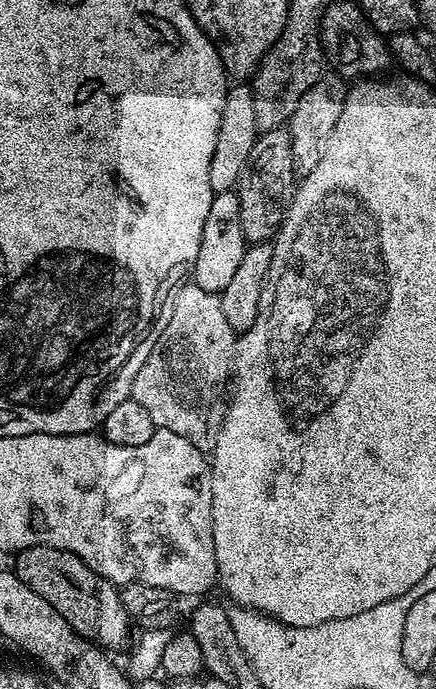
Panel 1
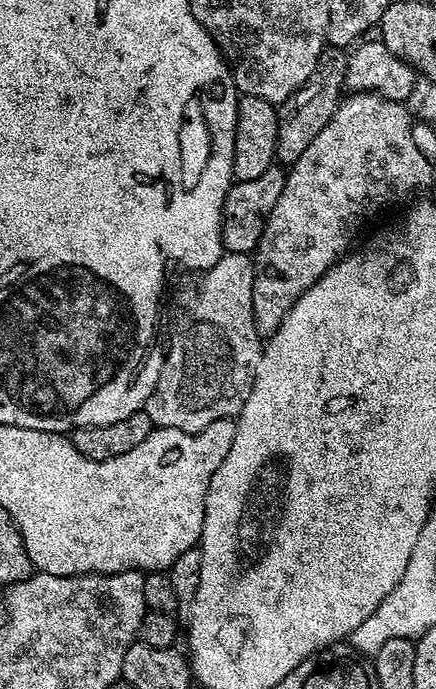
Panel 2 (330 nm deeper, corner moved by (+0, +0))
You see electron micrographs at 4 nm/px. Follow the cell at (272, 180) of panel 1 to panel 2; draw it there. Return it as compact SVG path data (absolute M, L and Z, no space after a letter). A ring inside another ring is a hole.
M325 47L324 52L318 58L318 66L314 66L314 74L310 74L310 78L306 78L306 82L302 82L302 86L298 90L294 90L294 94L290 94L290 98L286 98L279 104L278 111L278 142L276 143L276 160L281 165L291 166L292 164L292 130L300 130L306 134L306 142L304 145L310 146L310 142L314 142L314 138L318 138L318 133L322 131L322 126L326 126L326 122L330 122L330 118L334 118L334 110L340 105L342 99L342 91L344 87L344 79L346 78L346 66L348 65L348 52L343 48Z

